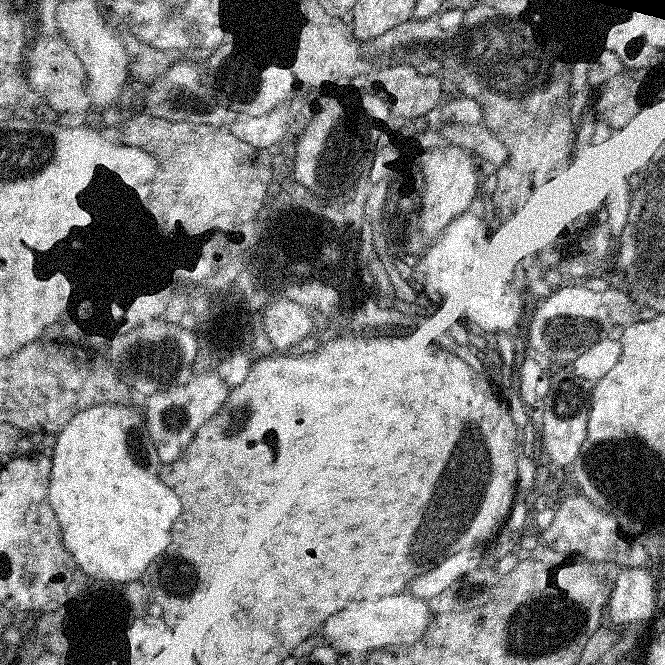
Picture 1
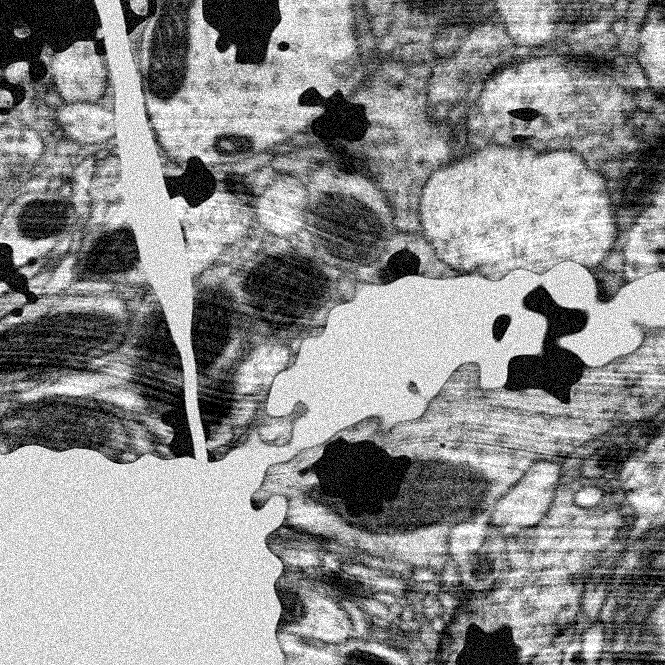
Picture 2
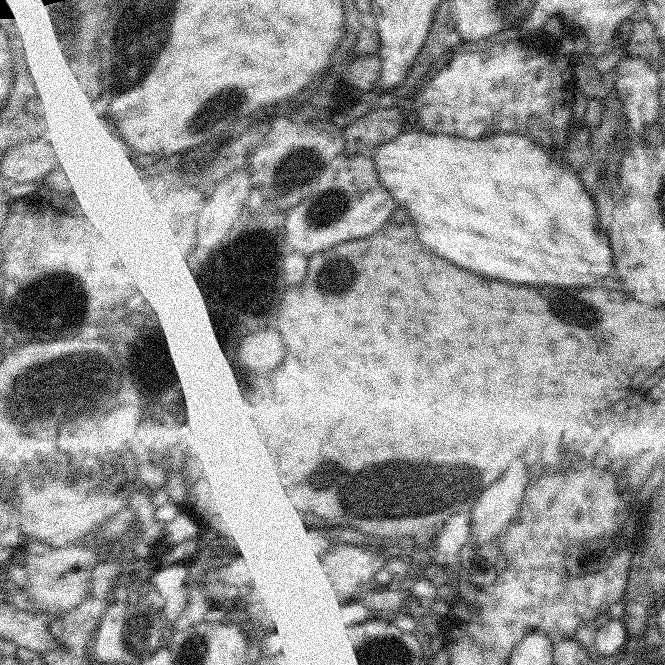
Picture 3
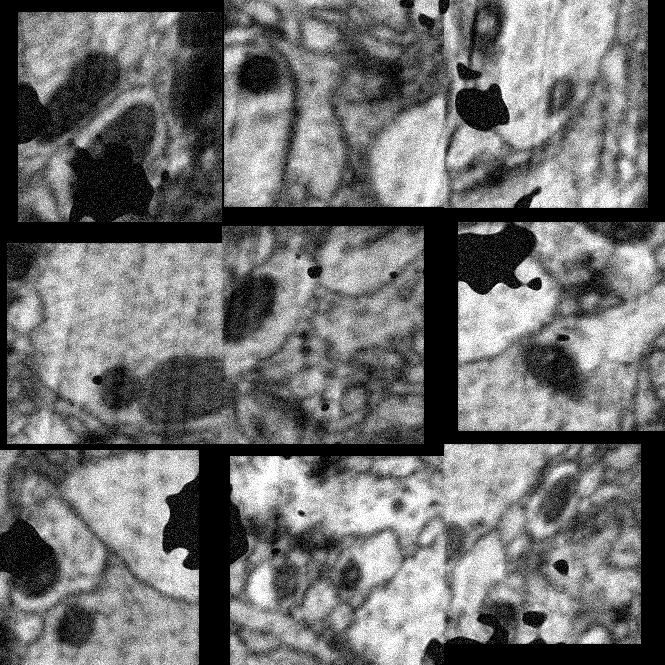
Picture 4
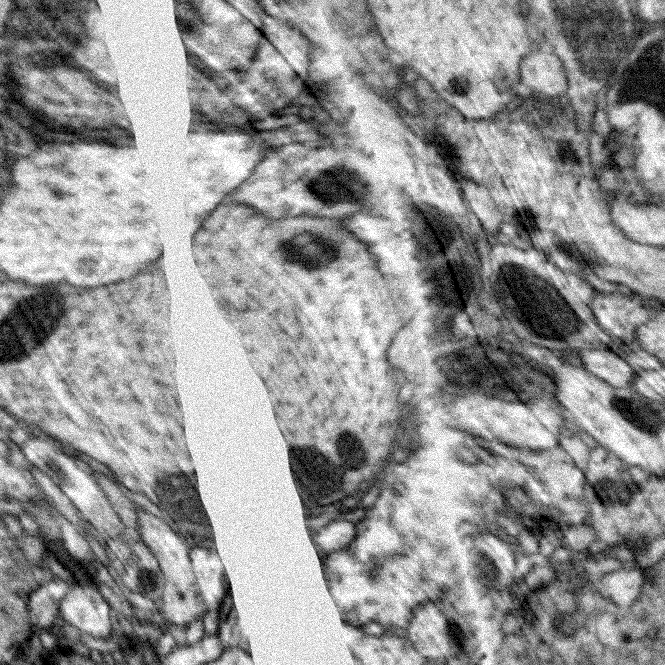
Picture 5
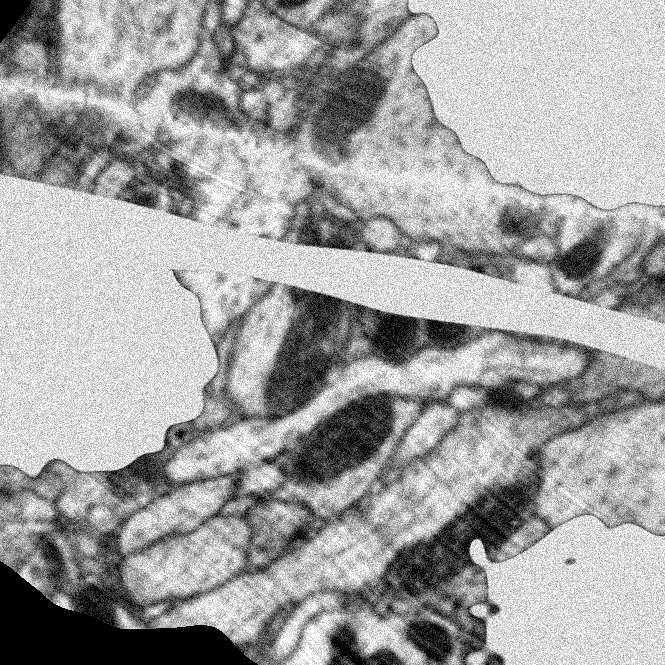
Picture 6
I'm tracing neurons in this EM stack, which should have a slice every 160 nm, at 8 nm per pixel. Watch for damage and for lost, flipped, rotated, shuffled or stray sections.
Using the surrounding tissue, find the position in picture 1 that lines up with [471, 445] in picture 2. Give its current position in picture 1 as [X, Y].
[385, 557]

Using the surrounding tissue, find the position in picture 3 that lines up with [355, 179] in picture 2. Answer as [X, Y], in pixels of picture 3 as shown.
[314, 121]

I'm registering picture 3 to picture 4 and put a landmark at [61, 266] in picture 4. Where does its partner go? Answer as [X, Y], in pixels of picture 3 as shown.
[308, 318]

